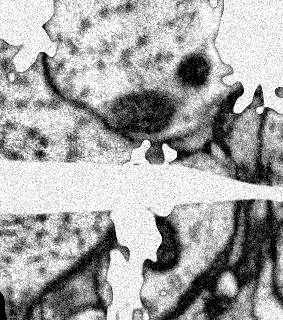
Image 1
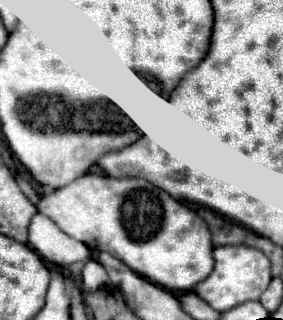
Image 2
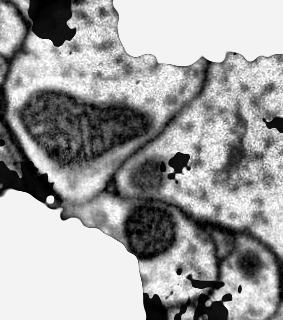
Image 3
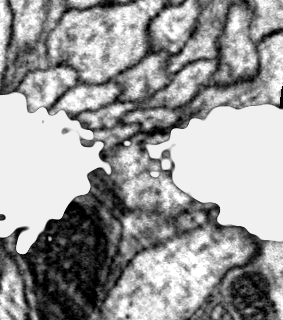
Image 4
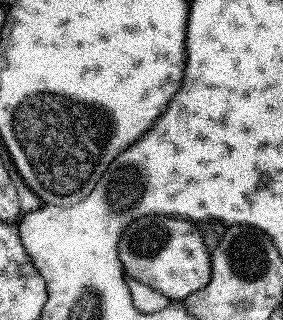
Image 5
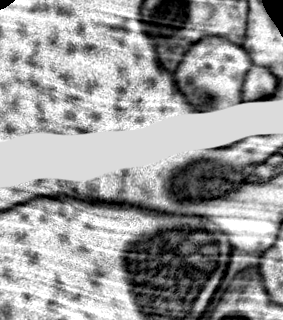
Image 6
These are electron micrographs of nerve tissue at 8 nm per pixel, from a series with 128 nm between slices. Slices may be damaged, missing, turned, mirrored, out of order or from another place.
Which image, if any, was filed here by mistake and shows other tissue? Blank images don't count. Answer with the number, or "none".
4

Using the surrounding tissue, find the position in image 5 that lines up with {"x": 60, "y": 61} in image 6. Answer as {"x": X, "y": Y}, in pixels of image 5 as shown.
{"x": 254, "y": 130}

